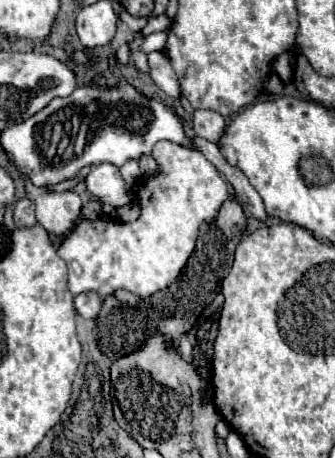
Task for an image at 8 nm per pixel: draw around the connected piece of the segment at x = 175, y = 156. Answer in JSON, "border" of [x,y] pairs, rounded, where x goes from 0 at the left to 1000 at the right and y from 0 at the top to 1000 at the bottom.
{"border":[[[475,308],[451,338],[469,352],[469,373],[463,373],[469,391],[427,391],[397,421],[397,443],[415,448],[421,456],[409,483],[355,487],[337,478],[313,478],[307,469],[296,469],[284,483],[242,478],[176,535],[170,552],[200,574],[200,592],[206,592],[200,622],[218,644],[248,635],[290,635],[301,648],[313,648],[343,640],[349,631],[379,631],[409,648],[433,653],[469,631],[504,627],[528,609],[558,566],[570,561],[600,487],[642,483],[660,448],[690,430],[684,408],[660,391],[654,373],[588,325],[516,308]]]}

